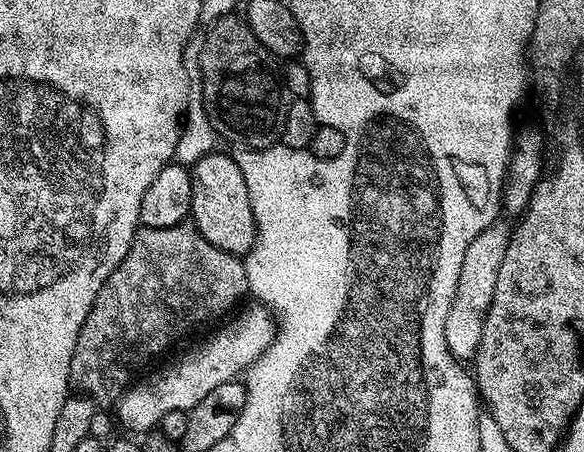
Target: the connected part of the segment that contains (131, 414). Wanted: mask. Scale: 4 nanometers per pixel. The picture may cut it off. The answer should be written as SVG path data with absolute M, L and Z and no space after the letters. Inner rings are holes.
M264 307L256 308L239 314L234 321L226 320L217 327L222 329L212 330L214 333L210 341L199 342L178 361L163 366L147 377L142 376L131 384L115 405L120 423L131 431L150 432L158 426L163 415L171 411L188 413L214 387L238 380L254 361L258 361L268 351L269 344L275 340L274 314Z

